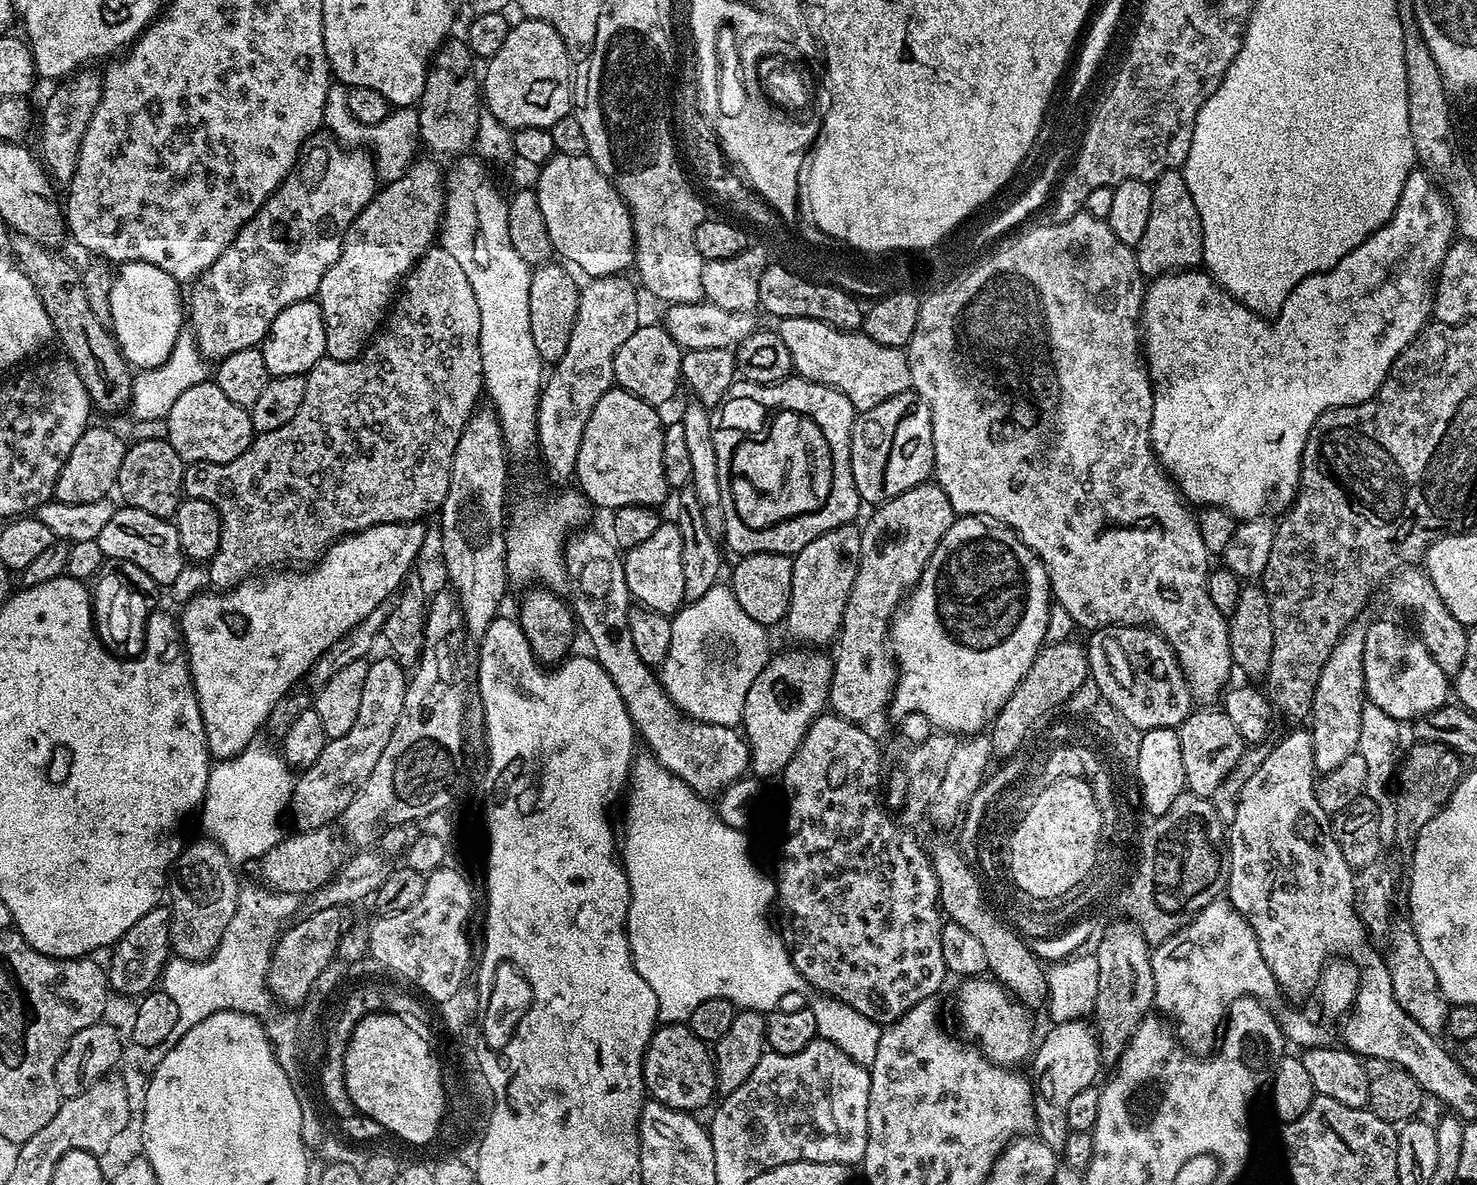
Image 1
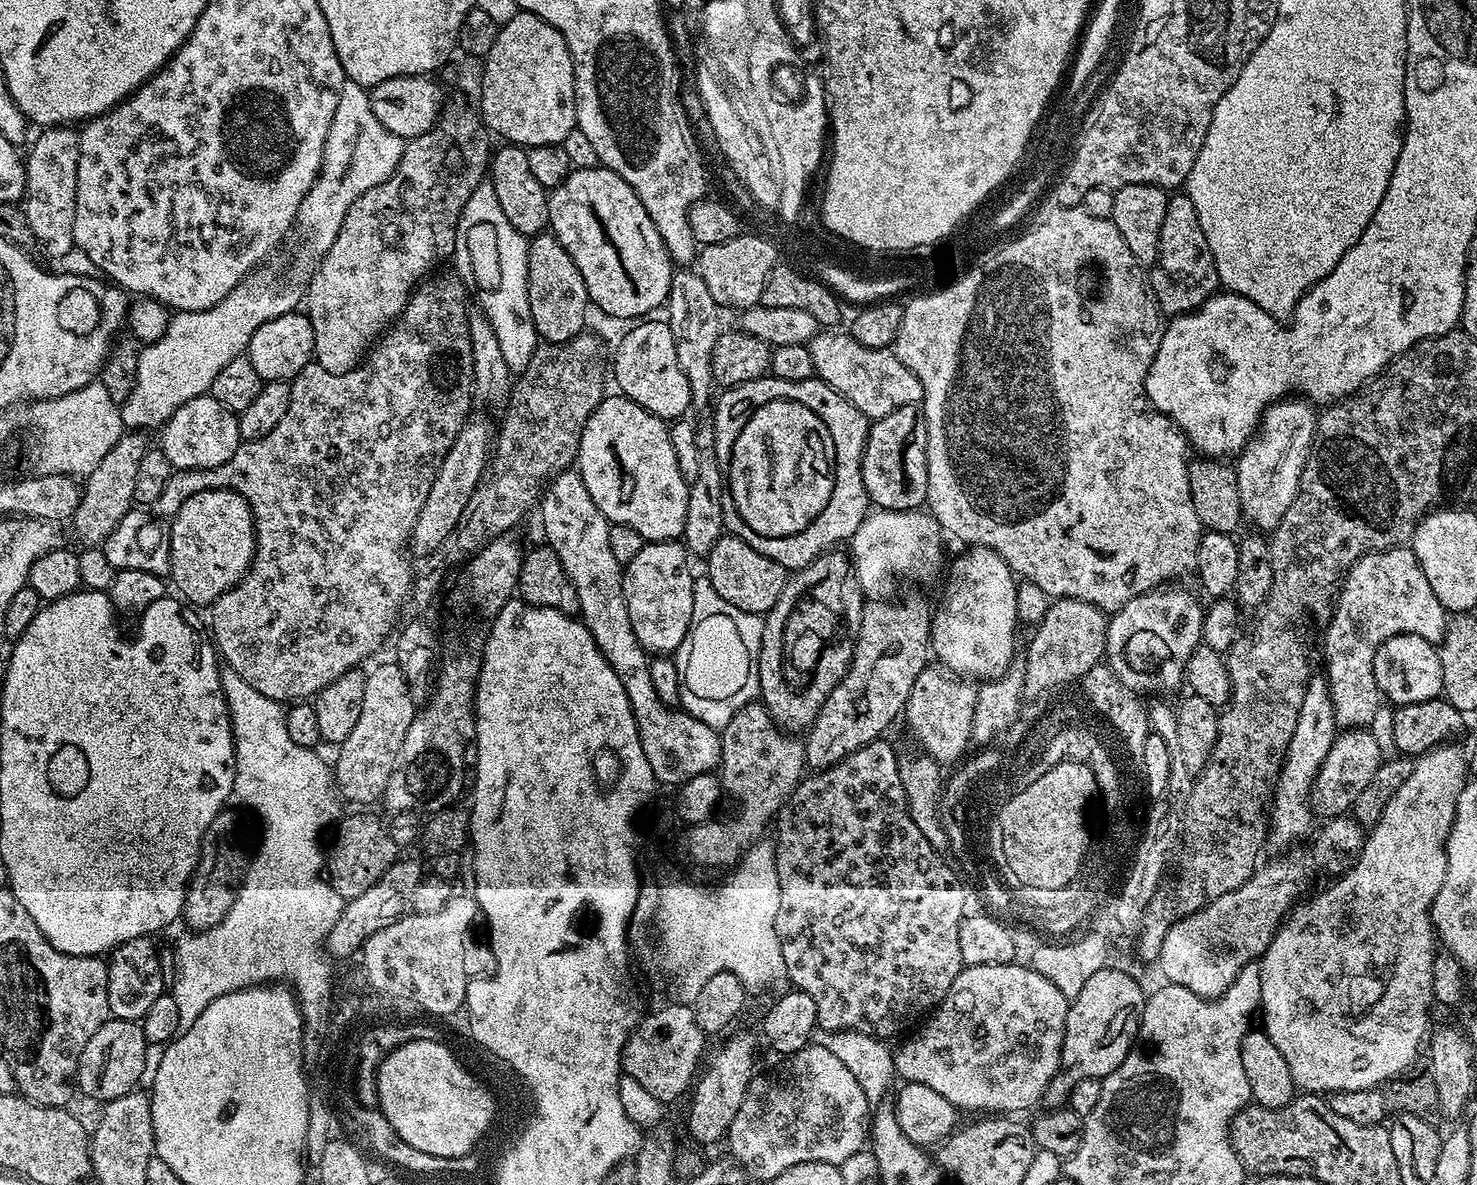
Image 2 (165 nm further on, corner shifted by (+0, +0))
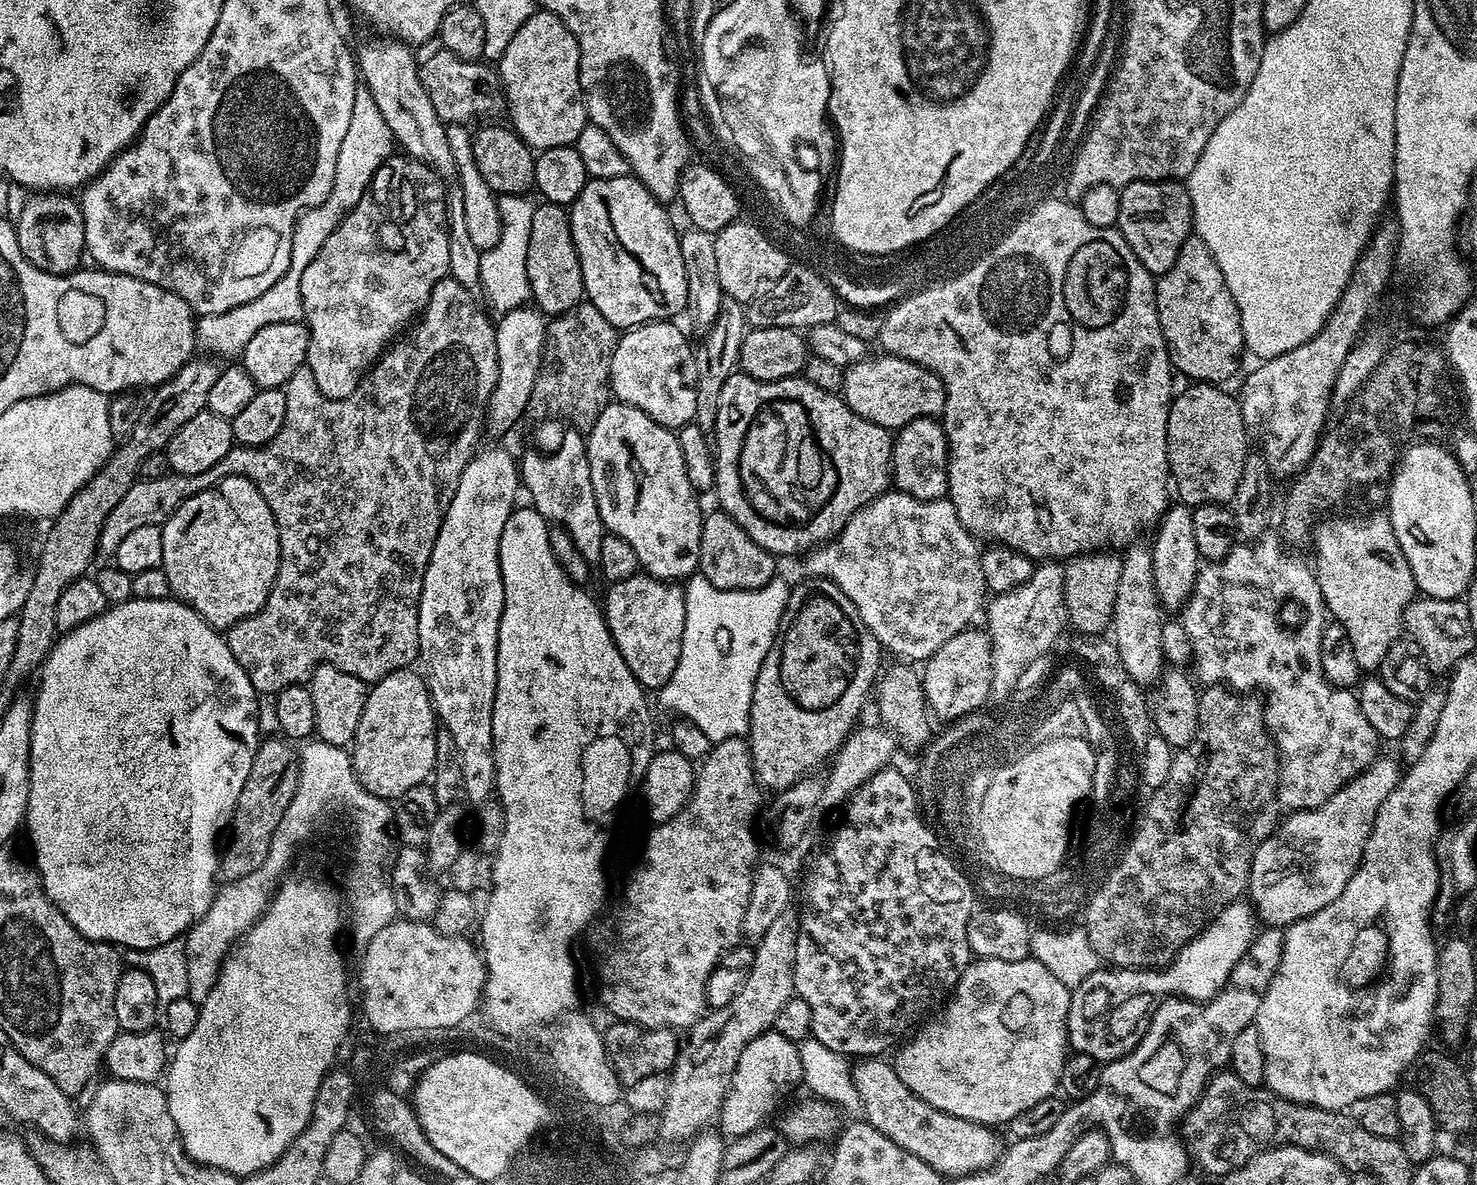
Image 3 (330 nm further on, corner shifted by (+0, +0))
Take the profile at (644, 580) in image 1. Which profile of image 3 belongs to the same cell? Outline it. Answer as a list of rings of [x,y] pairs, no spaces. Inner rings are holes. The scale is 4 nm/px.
[[[637,574],[617,584],[609,583],[608,597],[602,600],[604,620],[608,623],[610,634],[626,662],[630,666],[630,674],[645,690],[659,690],[674,678],[674,670],[678,670],[678,658],[682,654],[682,634],[686,626],[686,602],[684,590],[679,583],[660,580],[656,576]]]

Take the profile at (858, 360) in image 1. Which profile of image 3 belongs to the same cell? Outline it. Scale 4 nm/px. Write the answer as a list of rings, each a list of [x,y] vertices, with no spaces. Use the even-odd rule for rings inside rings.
[[[887,354],[869,355],[844,369],[842,398],[866,422],[899,430],[923,416],[939,417],[944,411],[944,383],[931,368]]]

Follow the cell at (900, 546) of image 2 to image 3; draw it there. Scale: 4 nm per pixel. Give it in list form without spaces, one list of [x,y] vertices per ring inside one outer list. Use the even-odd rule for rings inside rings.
[[[888,490],[883,494],[871,500],[865,508],[860,508],[846,522],[846,526],[838,535],[833,536],[831,540],[811,549],[807,553],[804,568],[809,577],[823,578],[832,580],[842,590],[842,594],[846,594],[846,598],[850,598],[850,602],[854,602],[854,606],[858,610],[858,614],[862,618],[862,622],[866,622],[866,626],[874,634],[874,638],[880,643],[881,649],[893,652],[893,657],[903,658],[908,662],[927,662],[938,650],[938,646],[950,642],[950,638],[954,638],[954,634],[964,631],[973,623],[972,620],[976,616],[976,611],[981,611],[982,605],[986,600],[986,589],[984,579],[982,578],[982,566],[980,565],[981,549],[976,548],[977,541],[962,526],[962,522],[958,522],[958,514],[954,510],[952,501],[945,498],[942,500],[916,500],[913,496],[907,496],[905,492],[899,490]]]

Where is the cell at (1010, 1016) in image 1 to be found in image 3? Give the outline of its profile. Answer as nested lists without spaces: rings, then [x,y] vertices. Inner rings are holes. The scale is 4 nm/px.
[[[1031,958],[1018,962],[977,959],[960,975],[947,1003],[911,1039],[899,1045],[894,1059],[898,1078],[915,1096],[946,1114],[975,1124],[1007,1125],[1022,1110],[1030,1110],[1034,1102],[1042,1102],[1060,1087],[1062,1066],[1070,1055],[1069,999],[1070,990],[1042,962]]]

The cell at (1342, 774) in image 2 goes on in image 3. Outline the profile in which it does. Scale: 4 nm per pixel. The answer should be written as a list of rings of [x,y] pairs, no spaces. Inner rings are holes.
[[[1265,534],[1259,540],[1251,542],[1237,543],[1235,548],[1230,550],[1230,554],[1226,554],[1226,558],[1219,562],[1209,563],[1207,566],[1199,569],[1196,584],[1192,587],[1192,592],[1188,596],[1182,609],[1182,623],[1186,634],[1189,636],[1190,646],[1192,647],[1192,660],[1196,672],[1194,676],[1197,681],[1208,680],[1204,682],[1223,682],[1227,687],[1241,693],[1247,693],[1248,688],[1261,688],[1264,696],[1268,699],[1266,703],[1266,724],[1270,729],[1271,735],[1274,737],[1276,751],[1278,753],[1278,775],[1276,777],[1276,804],[1281,809],[1287,810],[1289,813],[1302,812],[1305,808],[1320,808],[1339,788],[1343,788],[1345,784],[1350,783],[1355,776],[1360,775],[1378,759],[1376,752],[1382,747],[1380,735],[1374,730],[1374,726],[1370,726],[1370,722],[1366,722],[1366,714],[1362,714],[1362,706],[1360,705],[1359,695],[1355,691],[1338,688],[1335,684],[1331,684],[1326,678],[1326,674],[1322,670],[1322,634],[1326,623],[1326,609],[1324,607],[1324,599],[1322,598],[1322,590],[1316,581],[1316,573],[1313,565],[1308,564],[1300,556],[1295,556],[1292,552],[1287,552],[1285,541],[1279,535]],[[1283,600],[1301,600],[1304,603],[1304,625],[1301,626],[1300,632],[1287,632],[1282,625],[1276,624],[1276,615],[1280,612],[1280,603]]]

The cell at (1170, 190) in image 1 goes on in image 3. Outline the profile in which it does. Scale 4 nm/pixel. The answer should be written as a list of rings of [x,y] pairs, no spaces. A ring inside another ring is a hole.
[[[1188,236],[1174,266],[1155,285],[1158,322],[1173,369],[1189,376],[1192,382],[1230,379],[1240,368],[1240,352],[1245,351],[1242,318],[1230,286],[1226,286],[1226,278],[1222,278],[1222,270],[1218,270],[1218,262],[1210,254],[1210,246],[1200,236]]]

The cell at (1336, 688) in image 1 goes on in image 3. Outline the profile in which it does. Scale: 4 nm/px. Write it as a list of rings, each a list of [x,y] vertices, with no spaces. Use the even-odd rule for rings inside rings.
[[[1384,514],[1372,516],[1369,520],[1336,520],[1329,528],[1319,532],[1320,529],[1314,536],[1317,552],[1314,571],[1322,590],[1327,615],[1346,630],[1360,669],[1368,674],[1375,673],[1386,658],[1391,644],[1401,639],[1404,632],[1404,611],[1418,592],[1410,562],[1406,562],[1406,554],[1402,554],[1402,546],[1398,546],[1392,522]]]

